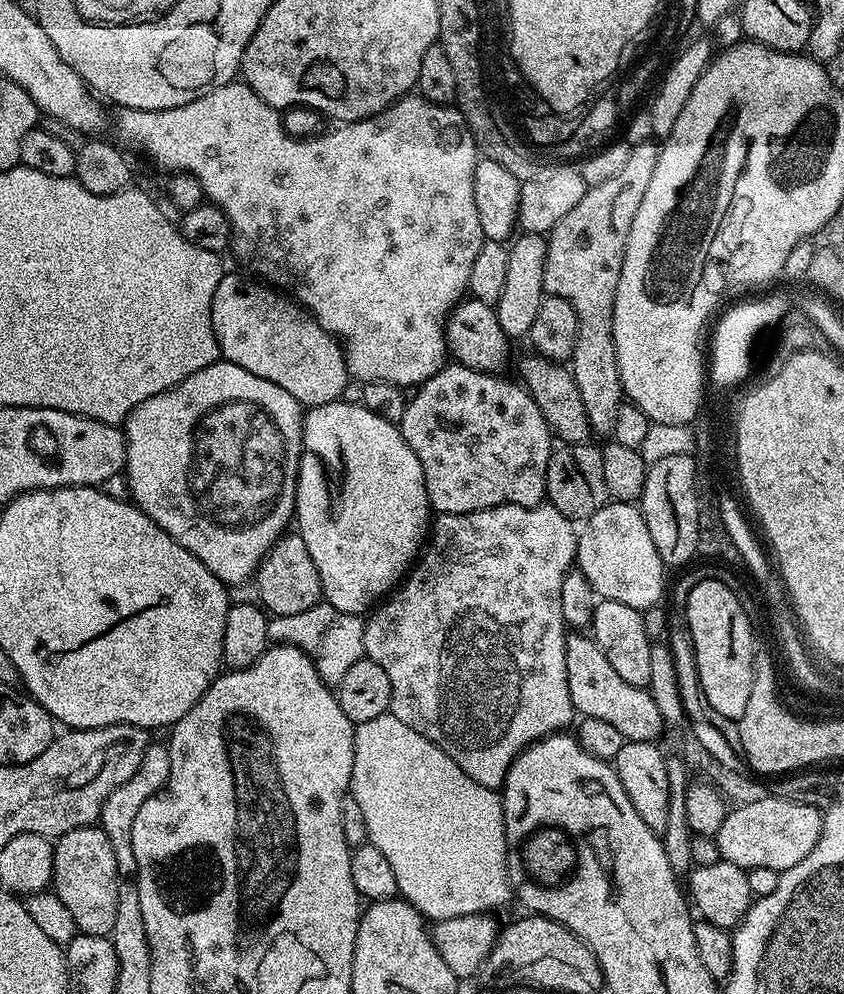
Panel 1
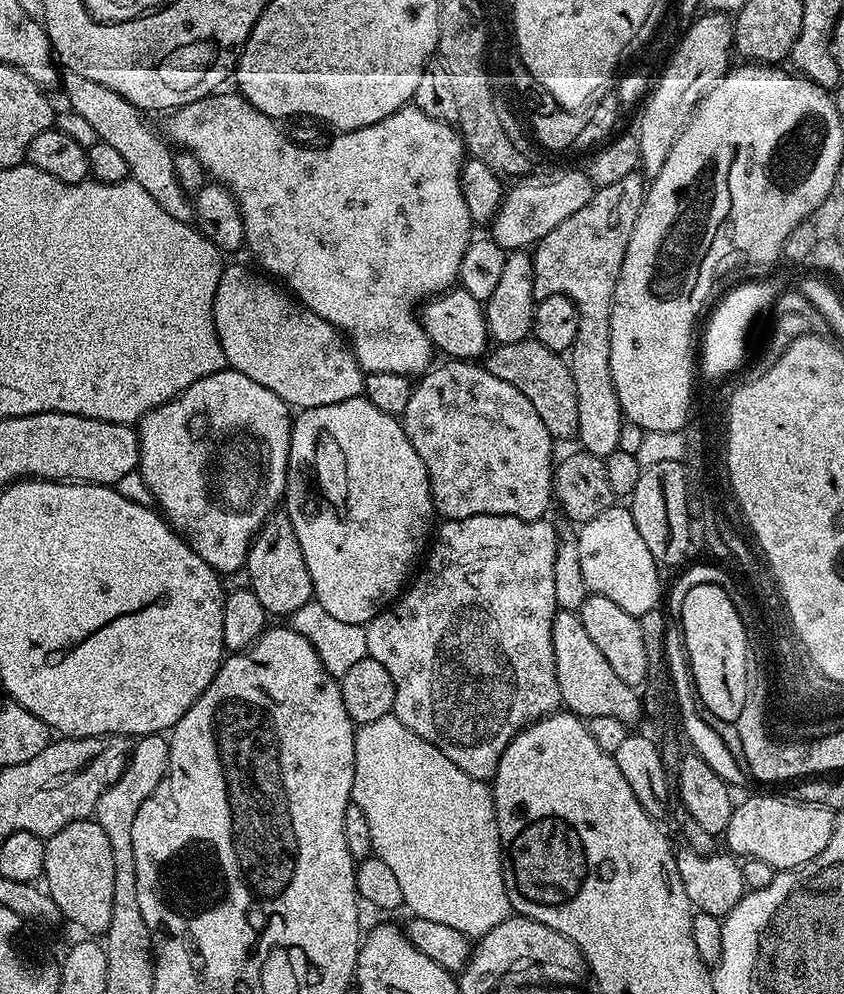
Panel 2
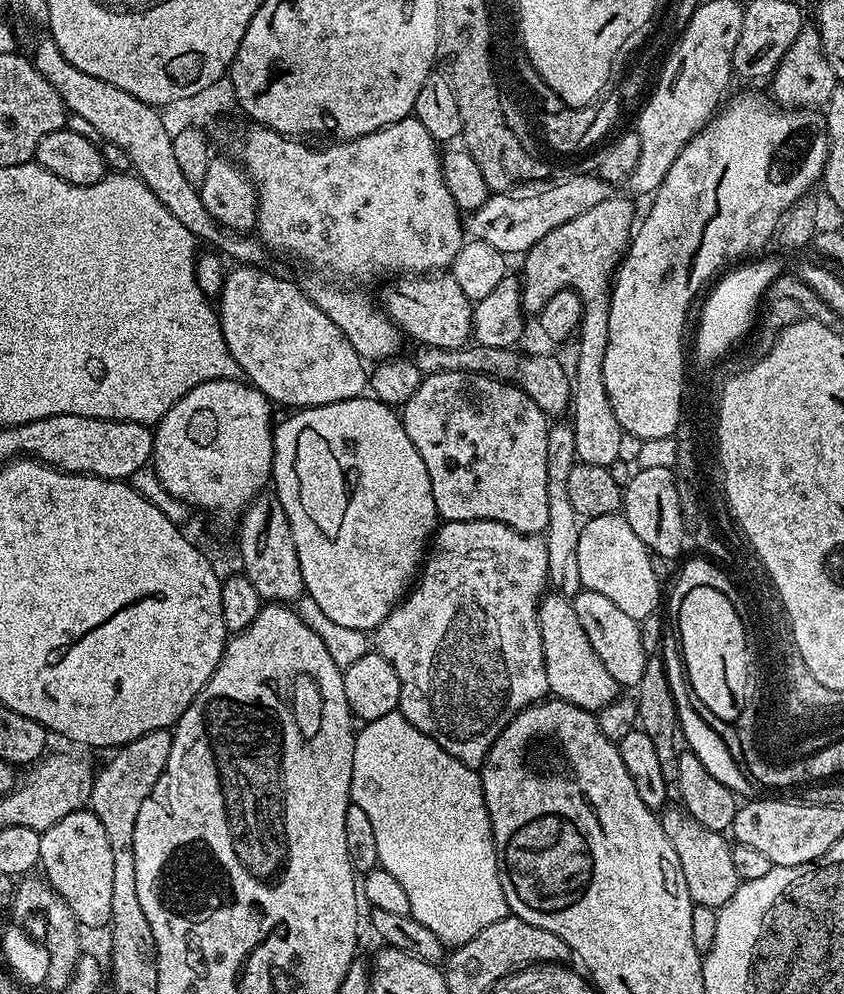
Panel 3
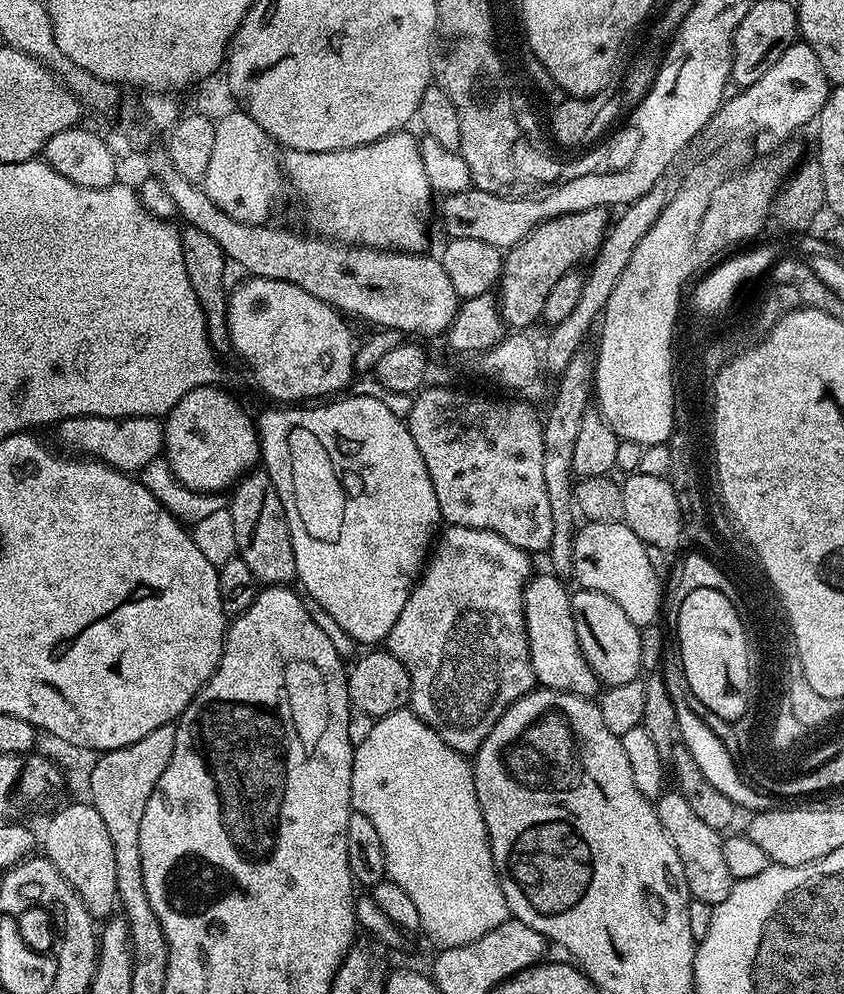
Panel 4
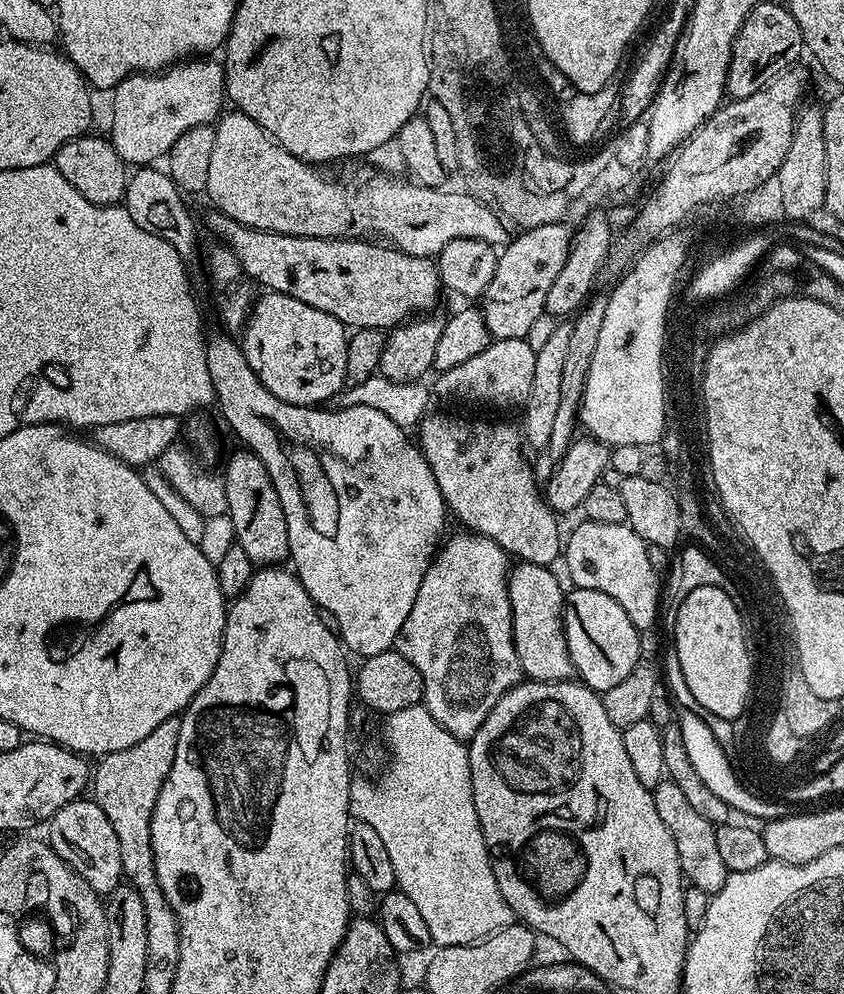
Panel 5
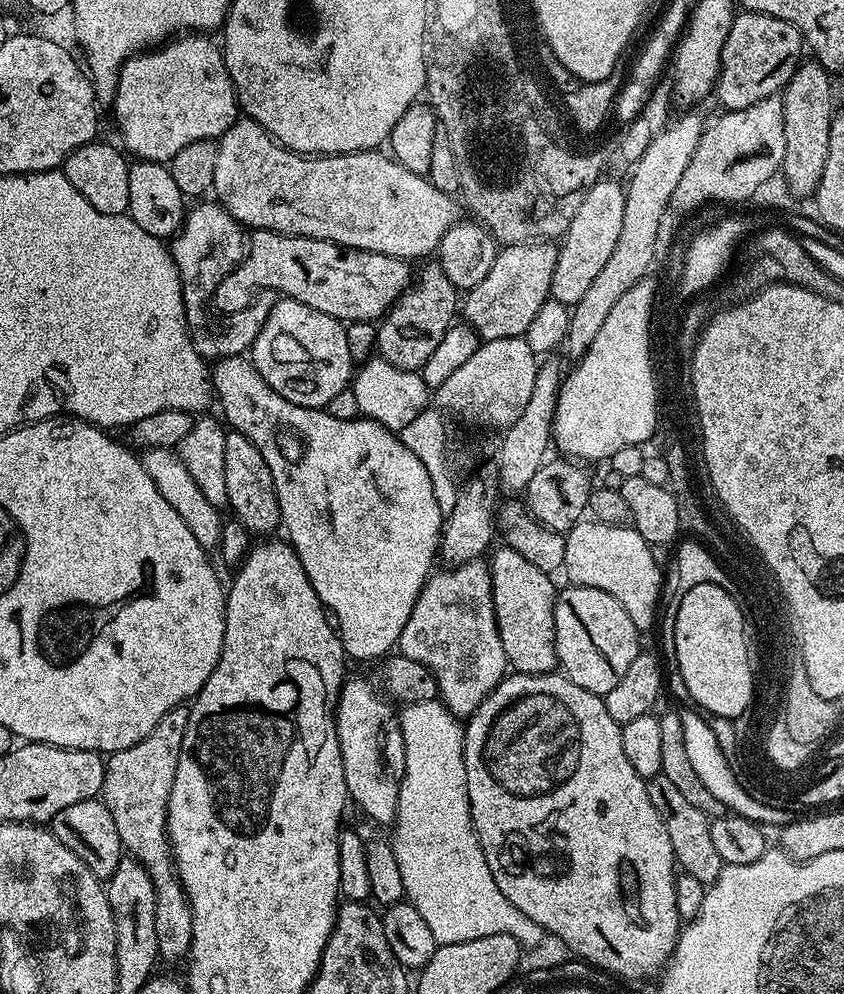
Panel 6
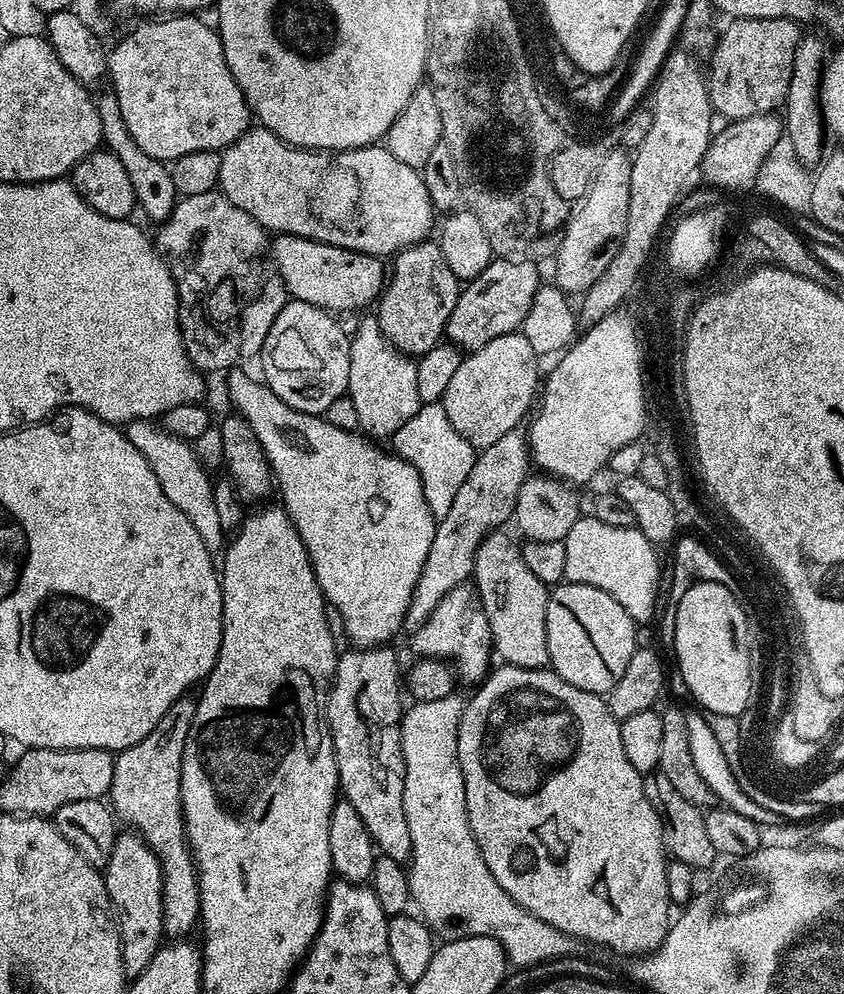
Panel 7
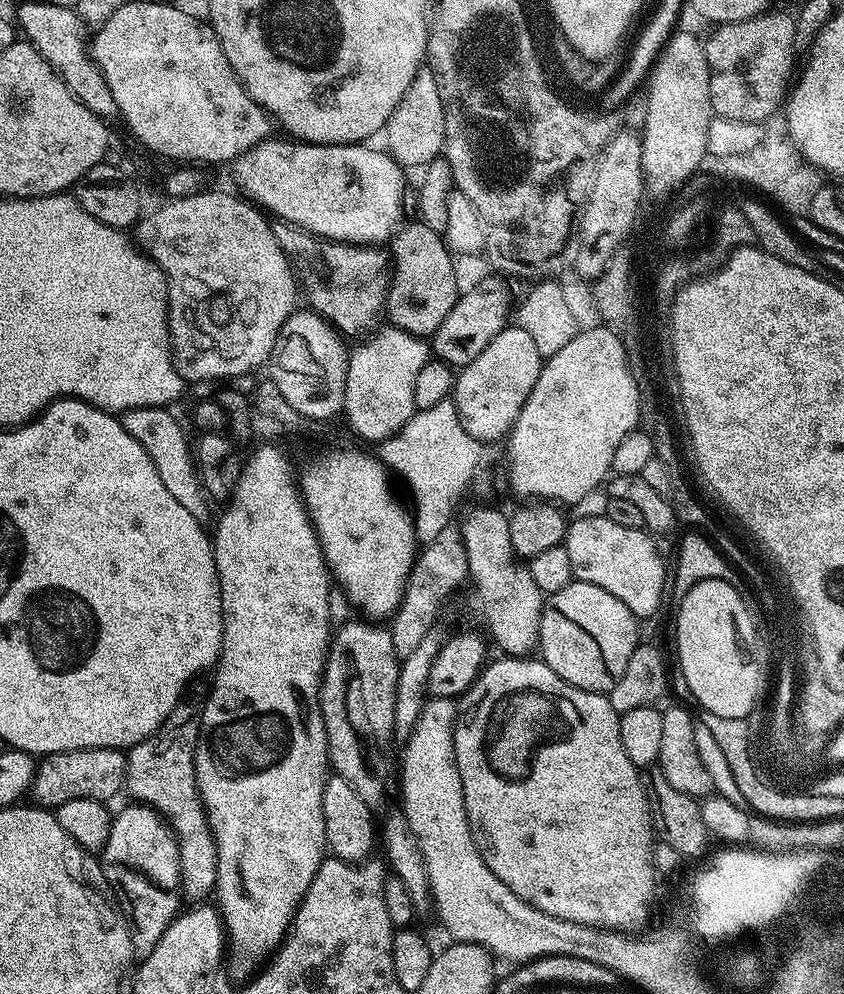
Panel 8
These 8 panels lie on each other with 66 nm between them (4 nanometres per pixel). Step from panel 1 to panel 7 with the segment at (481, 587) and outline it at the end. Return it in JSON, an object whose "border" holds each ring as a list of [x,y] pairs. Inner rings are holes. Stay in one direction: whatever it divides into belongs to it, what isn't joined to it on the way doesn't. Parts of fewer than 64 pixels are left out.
{"border":[[[471,583],[459,584],[434,606],[430,618],[421,628],[411,633],[412,648],[420,658],[435,658],[447,662],[454,669],[459,683],[476,686],[490,671],[488,663],[494,660],[490,623],[475,587]]]}

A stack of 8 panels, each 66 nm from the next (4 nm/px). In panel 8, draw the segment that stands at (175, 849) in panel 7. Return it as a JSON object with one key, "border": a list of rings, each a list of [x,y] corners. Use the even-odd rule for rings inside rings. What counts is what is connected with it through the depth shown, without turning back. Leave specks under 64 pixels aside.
{"border":[[[169,718],[166,722],[162,722],[162,726],[153,736],[148,736],[142,742],[138,742],[133,748],[127,749],[126,752],[126,792],[133,796],[133,801],[139,802],[141,805],[147,806],[155,810],[166,821],[167,827],[170,829],[174,841],[178,849],[178,859],[180,862],[180,888],[185,901],[196,900],[192,902],[204,902],[207,896],[213,895],[216,887],[216,844],[211,829],[208,827],[208,819],[204,814],[203,805],[200,803],[200,794],[196,791],[196,736],[200,733],[199,719],[192,720],[176,720],[177,718]]]}

